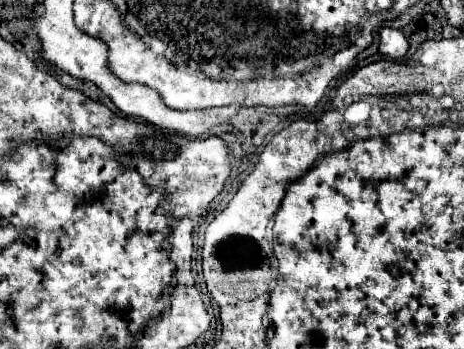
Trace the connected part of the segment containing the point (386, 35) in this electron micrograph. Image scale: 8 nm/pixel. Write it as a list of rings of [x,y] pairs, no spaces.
[[[384,27],[380,31],[380,53],[390,59],[402,59],[408,53],[408,41],[400,29]]]

